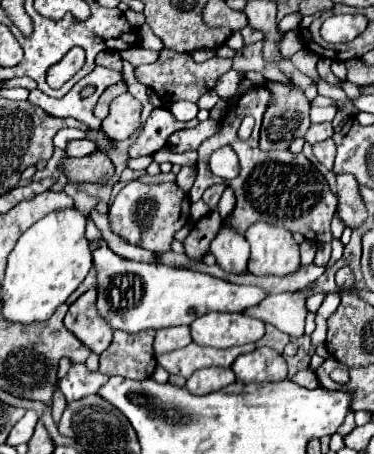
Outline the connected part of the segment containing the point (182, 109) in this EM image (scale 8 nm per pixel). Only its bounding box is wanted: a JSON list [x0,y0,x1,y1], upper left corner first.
[169,102,197,120]

